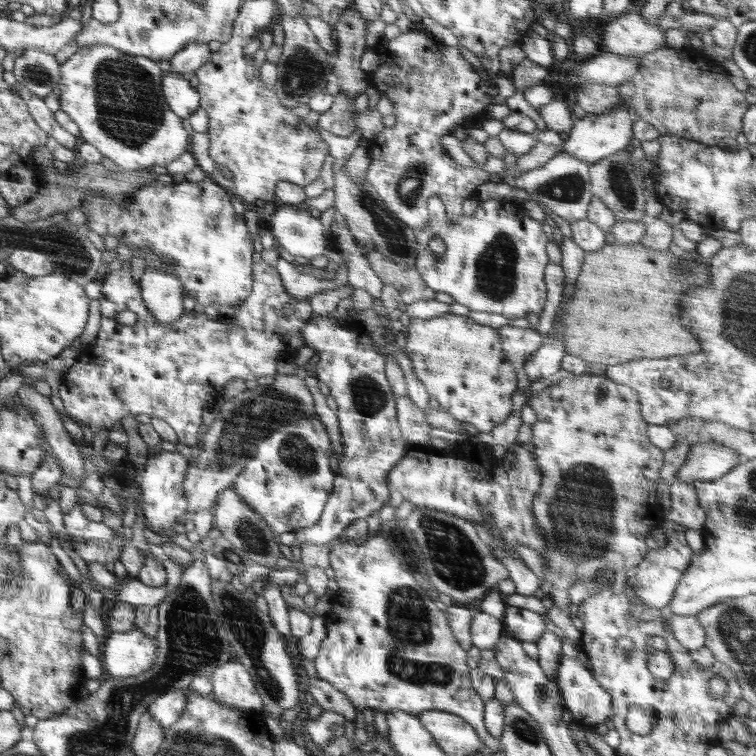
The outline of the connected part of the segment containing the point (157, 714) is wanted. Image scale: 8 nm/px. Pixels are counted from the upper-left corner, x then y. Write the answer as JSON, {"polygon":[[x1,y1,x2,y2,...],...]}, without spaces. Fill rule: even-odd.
{"polygon":[[189,688,170,690,156,698,147,710,162,727,168,729,182,717,184,706,188,702,188,694,190,694]]}

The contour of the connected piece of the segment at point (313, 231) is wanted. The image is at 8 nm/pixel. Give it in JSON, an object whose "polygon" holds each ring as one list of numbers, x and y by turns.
{"polygon":[[279,205,266,221,278,245,295,257,312,259,328,253,332,237,304,207]]}

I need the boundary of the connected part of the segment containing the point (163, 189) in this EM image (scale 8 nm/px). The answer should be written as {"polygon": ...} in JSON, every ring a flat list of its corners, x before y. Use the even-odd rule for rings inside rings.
{"polygon":[[207,175,205,179,200,182,191,182,191,181,182,181,181,183,172,182,171,184,165,185,158,180,156,180,153,184,148,184,148,186,142,186,138,192,134,192,130,198,128,198,128,204,116,204,116,202,112,202,111,199,103,198,100,196,88,196,88,198,84,198,80,207,84,209,84,213,88,215,88,226,91,228,93,232,97,235,100,235,102,238,108,233,112,233,114,237,120,241,126,241,126,243,130,243,130,247,142,247,141,250,145,252,145,264,152,265,154,267,160,267,160,269,164,269,164,271,170,271,176,275,178,275,178,279,182,281,182,287,184,287,184,297,193,296,195,302,198,304,202,304,202,306,207,305,215,305,216,307,221,304,232,305,236,307,242,304,242,301,250,295,252,290,253,278,252,274,252,254,253,254,253,242,249,236,248,228,246,227,246,222,244,221,243,215,240,213,236,213,233,211,232,204,230,204,230,192,227,191,224,187,220,186,216,183,210,175],[166,256,171,259,170,263,164,263,162,261,162,257]]}

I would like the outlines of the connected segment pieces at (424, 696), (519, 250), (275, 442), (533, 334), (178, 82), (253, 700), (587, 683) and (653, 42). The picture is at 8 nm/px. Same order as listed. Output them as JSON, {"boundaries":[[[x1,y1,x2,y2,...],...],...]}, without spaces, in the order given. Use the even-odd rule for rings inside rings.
{"boundaries":[[[382,526,377,531,376,535,364,538,363,540,354,541,341,536,334,541,334,546,330,548,329,566,334,569,335,581,333,584,335,585,335,590,333,591,333,603,330,610,331,616,325,620,328,634,322,641,319,653,314,659,317,676,330,682,338,691,342,691,342,694,346,694,346,697,352,701,356,712,363,712,365,708,371,708,372,710,385,713,399,710,417,716,421,714,422,711,426,710,446,711,462,718,470,727,476,730,476,734,478,734,478,738,484,742,488,754,500,752,500,741,492,737,491,734,488,733,488,730,486,730,483,716,485,702,472,688,469,677,469,667,466,665,467,651,458,644,456,637,450,630,448,613,440,610,436,603,432,602,432,598,418,586,416,580,412,578,412,575,402,568,400,557,396,556,396,554,392,554,392,551,388,548,388,544,384,542,384,538,382,538,380,534,382,534]],[[430,196,427,200,428,223,420,229,413,229,416,238,416,270,421,274,426,286,437,292,446,292,469,308,470,311,494,312,508,318,526,317,528,312,542,314,546,302,546,283,544,270,548,264,546,245,549,242,542,230,542,223,532,219,521,203,514,201,479,201,476,211,471,215,462,215,456,221,448,219,445,204,441,198],[432,238,440,238,446,243,446,251,436,256,429,248]],[[318,416,296,420,278,427,258,445,254,456,246,462,243,472,232,485,233,492,266,522,272,532,284,534,306,529,316,523,332,494,335,473,330,467,331,441]],[[512,325,497,328,497,330,502,338,502,352,516,368,517,391,523,393,524,388,531,383,524,371,524,362,542,346,544,336,536,329]],[[168,72,163,75,163,96,166,98,169,108,181,119,186,120,199,108,200,98,190,81,178,75]],[[231,658,213,670,214,700,226,708,262,711,262,697,246,667,236,658]],[[562,656,558,665,555,682,562,691,563,706,572,714,572,724,580,728,590,728,590,724,603,724,613,715,612,698,606,689,590,673,577,657]],[[626,13,605,22,602,52,644,57,654,50,667,48,666,30,645,22,640,13]]]}

